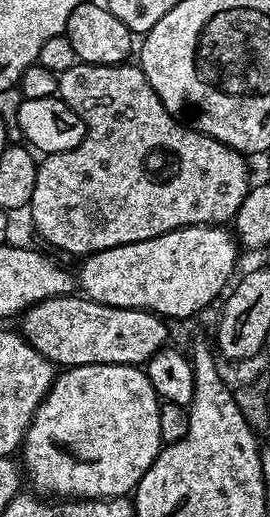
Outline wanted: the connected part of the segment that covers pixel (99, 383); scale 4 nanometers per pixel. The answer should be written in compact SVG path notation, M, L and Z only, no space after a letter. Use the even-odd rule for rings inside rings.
M95 363L61 370L24 435L22 467L27 482L29 479L44 497L110 499L131 496L162 446L158 433L161 402L147 374L136 365Z

